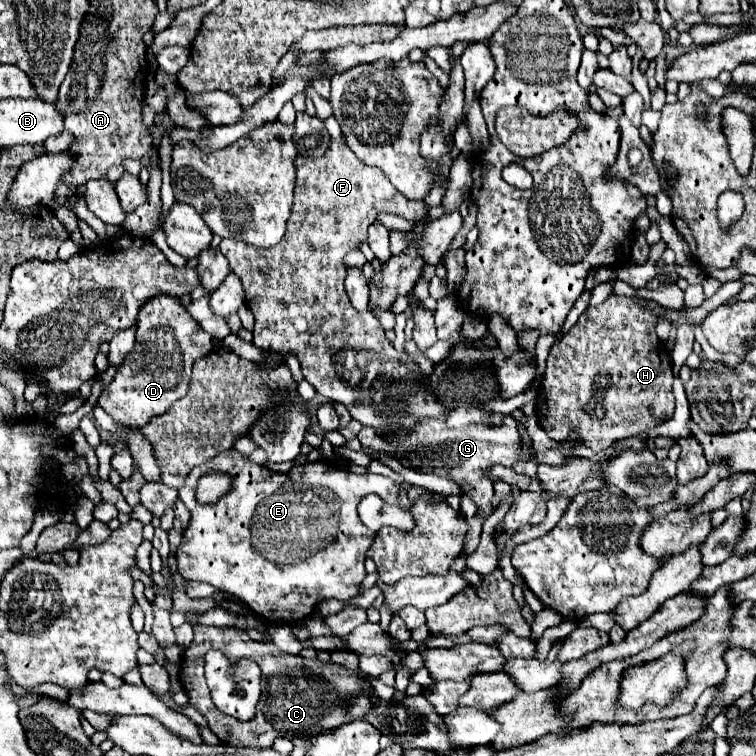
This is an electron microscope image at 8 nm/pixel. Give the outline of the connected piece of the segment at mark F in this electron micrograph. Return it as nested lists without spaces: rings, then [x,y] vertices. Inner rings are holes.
[[[331,116],[325,120],[325,126],[331,134],[329,148],[325,156],[321,158],[297,158],[297,182],[295,182],[295,200],[291,208],[291,216],[287,220],[287,232],[279,244],[273,248],[251,248],[245,242],[235,242],[235,240],[221,240],[221,252],[229,260],[231,270],[241,278],[245,296],[247,296],[247,306],[255,314],[255,328],[253,328],[253,344],[265,350],[275,350],[283,353],[293,353],[303,368],[305,380],[321,392],[325,398],[333,402],[341,402],[347,406],[351,416],[359,420],[363,426],[373,426],[377,434],[385,430],[395,430],[395,428],[409,428],[413,422],[419,418],[445,418],[449,412],[441,404],[435,402],[435,398],[426,396],[428,391],[426,385],[420,381],[413,382],[419,388],[425,390],[425,396],[417,396],[417,400],[409,400],[397,416],[393,416],[393,408],[389,408],[389,400],[377,408],[377,380],[369,380],[365,372],[357,372],[361,364],[377,364],[377,332],[385,332],[381,322],[371,314],[371,312],[357,312],[353,310],[343,282],[349,272],[349,266],[343,262],[345,254],[351,250],[359,250],[361,244],[367,240],[367,226],[377,220],[381,212],[397,214],[409,222],[419,222],[427,212],[429,206],[423,200],[409,200],[393,184],[389,178],[375,166],[363,164],[347,146],[343,132],[337,124],[337,120]]]

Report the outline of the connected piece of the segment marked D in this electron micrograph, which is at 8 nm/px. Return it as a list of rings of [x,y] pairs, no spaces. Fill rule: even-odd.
[[[153,296],[137,316],[137,342],[125,364],[117,368],[113,380],[103,388],[99,406],[125,426],[139,428],[149,422],[151,416],[159,416],[169,406],[183,398],[189,388],[191,368],[195,360],[207,356],[213,350],[213,340],[203,332],[197,322],[185,312],[173,296]]]

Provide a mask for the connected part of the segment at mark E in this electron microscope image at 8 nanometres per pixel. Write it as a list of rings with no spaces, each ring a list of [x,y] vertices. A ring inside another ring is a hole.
[[[235,448],[225,450],[213,460],[193,468],[185,480],[185,486],[179,490],[179,500],[191,512],[191,520],[175,554],[177,568],[183,578],[191,582],[207,582],[221,592],[235,594],[249,608],[253,608],[255,614],[269,622],[297,622],[309,616],[313,606],[321,600],[351,600],[359,594],[359,584],[365,578],[365,552],[371,546],[373,532],[361,524],[357,504],[369,492],[379,494],[389,504],[397,504],[395,482],[381,474],[355,474],[347,468],[325,464],[323,460],[293,466],[283,474],[269,470],[265,464],[251,462],[247,454],[241,454]],[[211,470],[227,472],[233,486],[215,504],[199,504],[195,498],[197,482]]]

